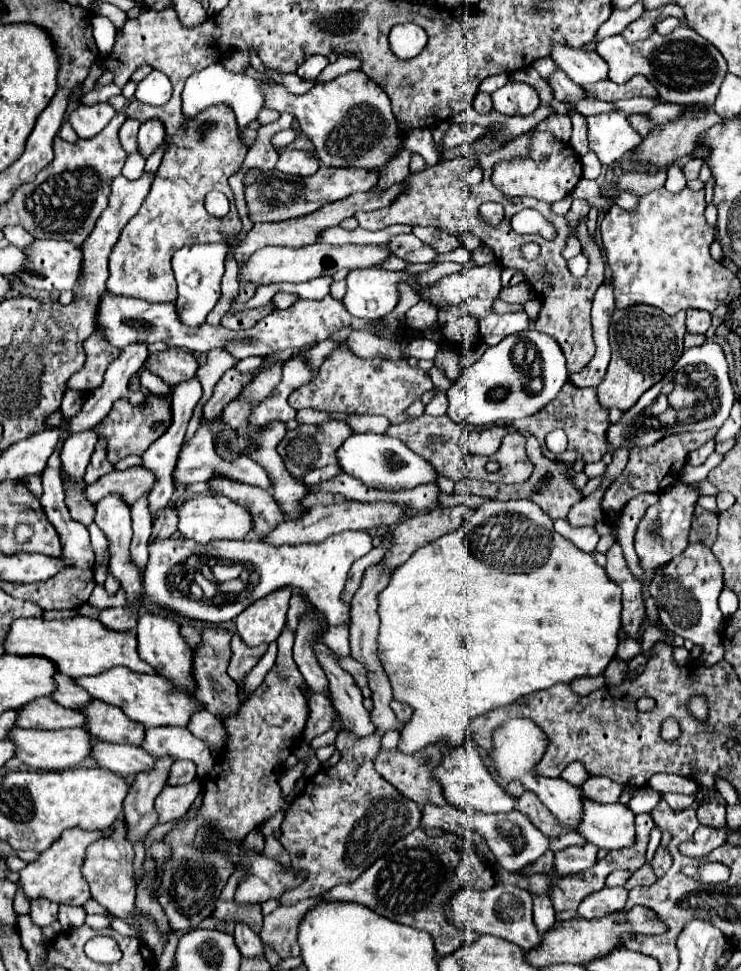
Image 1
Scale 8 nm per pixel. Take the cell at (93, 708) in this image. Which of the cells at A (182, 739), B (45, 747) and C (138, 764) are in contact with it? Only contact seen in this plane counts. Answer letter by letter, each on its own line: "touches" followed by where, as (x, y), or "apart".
A: touches (142, 737)
B: touches (88, 733)
C: touches (117, 742)

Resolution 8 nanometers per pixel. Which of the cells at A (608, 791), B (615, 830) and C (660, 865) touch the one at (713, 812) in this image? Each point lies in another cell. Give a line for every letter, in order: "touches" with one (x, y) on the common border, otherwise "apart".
A: apart
B: apart
C: apart

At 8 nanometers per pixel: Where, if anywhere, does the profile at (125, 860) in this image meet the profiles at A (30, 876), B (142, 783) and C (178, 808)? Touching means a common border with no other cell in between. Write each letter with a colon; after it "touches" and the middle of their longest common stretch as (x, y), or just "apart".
A: touches (84, 859)
B: touches (127, 830)
C: apart

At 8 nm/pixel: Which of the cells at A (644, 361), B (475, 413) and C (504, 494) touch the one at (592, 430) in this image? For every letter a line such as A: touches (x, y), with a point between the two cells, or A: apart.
A: touches (599, 400)
B: touches (560, 389)
C: touches (542, 451)

